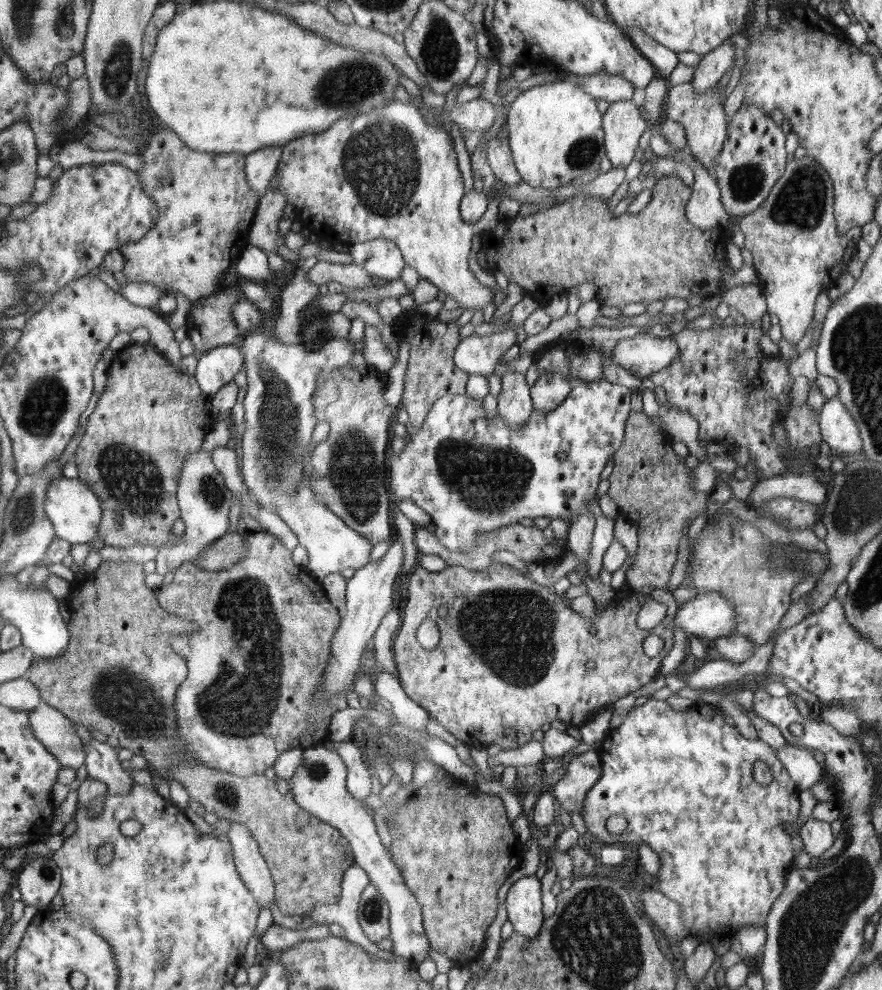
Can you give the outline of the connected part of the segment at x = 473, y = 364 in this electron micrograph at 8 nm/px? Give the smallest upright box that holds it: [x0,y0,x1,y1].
[453,330,515,376]

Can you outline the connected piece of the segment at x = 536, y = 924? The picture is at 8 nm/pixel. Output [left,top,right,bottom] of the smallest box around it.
[505,876,545,938]

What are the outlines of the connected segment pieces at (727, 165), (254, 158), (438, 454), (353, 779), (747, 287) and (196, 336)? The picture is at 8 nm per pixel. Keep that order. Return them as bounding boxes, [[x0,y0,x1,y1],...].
[[711,104,787,216],[243,148,283,196],[389,380,631,552],[333,740,371,802],[721,284,767,326],[187,286,243,358]]

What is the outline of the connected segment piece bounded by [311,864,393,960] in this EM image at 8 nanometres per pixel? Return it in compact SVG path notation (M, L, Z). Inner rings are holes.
M359 864L349 866L343 874L343 880L341 880L341 900L337 904L319 904L319 906L315 906L315 910L311 912L311 920L313 920L315 926L337 924L339 928L343 928L343 938L347 942L353 942L353 944L361 946L363 952L367 952L375 958L393 960L391 950L389 952L379 950L377 944L373 944L369 938L365 938L365 934L359 928L357 908L359 908L361 892L365 890L367 884L369 884L367 872Z

